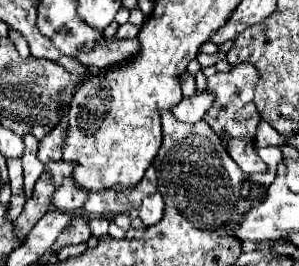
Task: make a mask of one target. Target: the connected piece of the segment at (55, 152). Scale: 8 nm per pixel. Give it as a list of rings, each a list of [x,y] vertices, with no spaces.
[[[62,109],[62,121],[58,127],[54,127],[38,145],[38,159],[40,163],[48,163],[48,161],[60,161],[62,159],[62,139],[66,133],[66,109]]]

